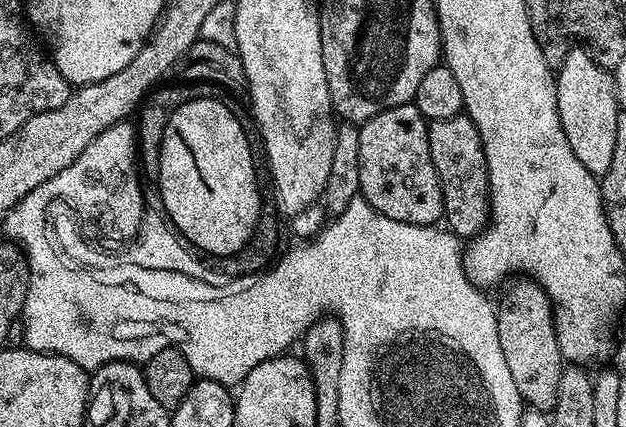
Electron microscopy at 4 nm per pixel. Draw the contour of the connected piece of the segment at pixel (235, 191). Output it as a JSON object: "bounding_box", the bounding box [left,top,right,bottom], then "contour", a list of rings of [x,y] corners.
{"bounding_box":[159,98,260,254],"contour":[[[198,98],[178,106],[164,131],[159,162],[162,212],[193,249],[205,254],[225,254],[238,252],[248,245],[260,217],[260,187],[256,184],[246,135],[223,99]]]}

